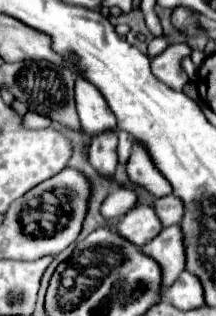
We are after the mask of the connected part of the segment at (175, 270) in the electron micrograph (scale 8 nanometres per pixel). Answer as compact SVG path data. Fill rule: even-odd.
M180 224L164 228L154 240L150 240L146 246L142 246L142 252L150 258L156 258L156 262L162 268L162 284L164 288L172 286L180 272L186 268L186 254L184 254L184 234Z

